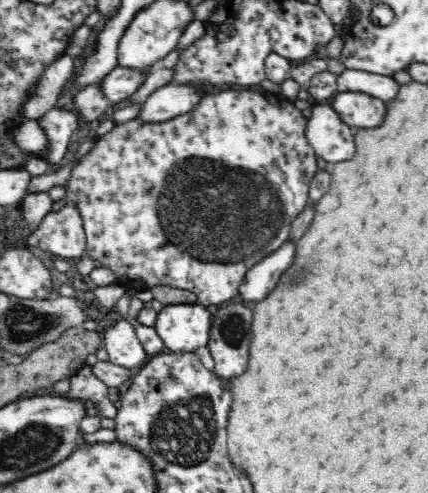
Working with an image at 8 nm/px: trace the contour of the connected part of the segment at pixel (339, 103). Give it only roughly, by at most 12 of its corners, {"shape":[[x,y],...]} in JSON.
{"shape":[[338,93],[328,104],[355,130],[379,128],[388,104]]}

